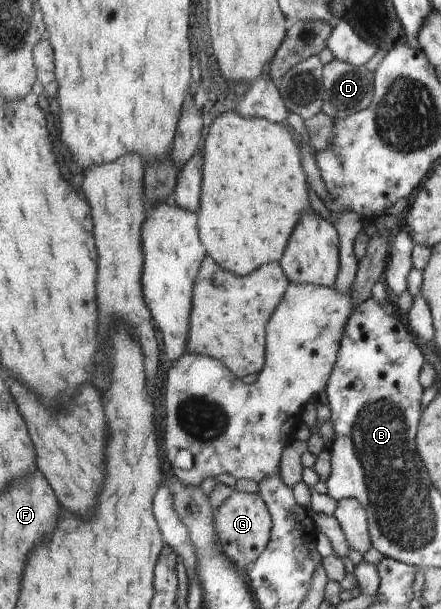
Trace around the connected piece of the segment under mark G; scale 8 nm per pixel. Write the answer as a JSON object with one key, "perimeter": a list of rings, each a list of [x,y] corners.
{"perimeter":[[[234,491],[217,509],[214,514],[214,522],[219,535],[218,544],[225,551],[226,557],[235,567],[240,567],[241,573],[251,569],[253,562],[267,548],[272,529],[272,518],[261,495]]]}

